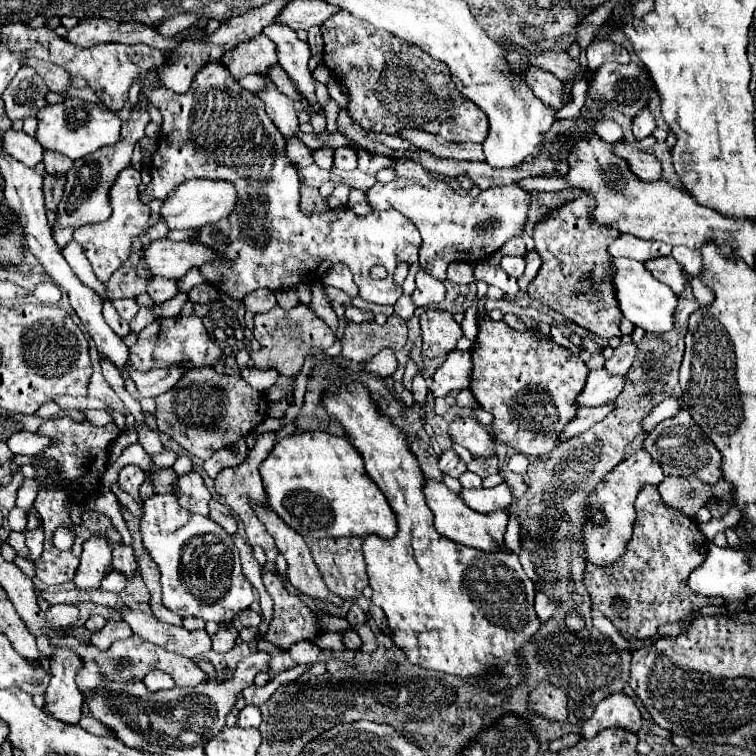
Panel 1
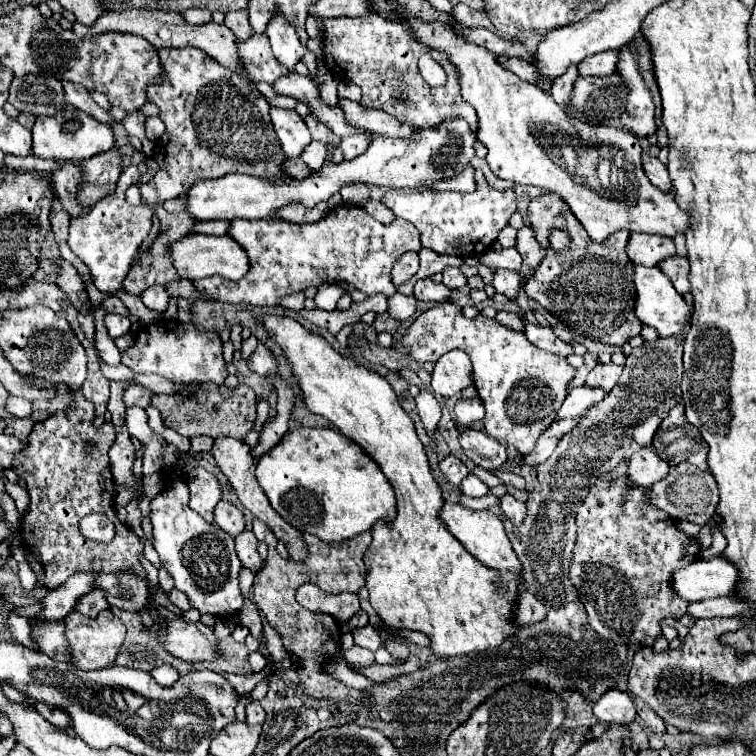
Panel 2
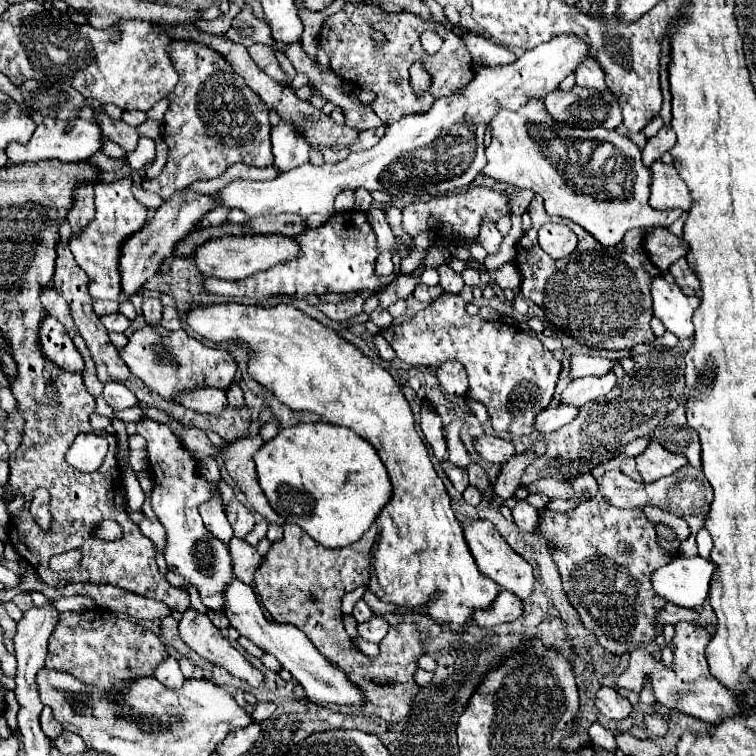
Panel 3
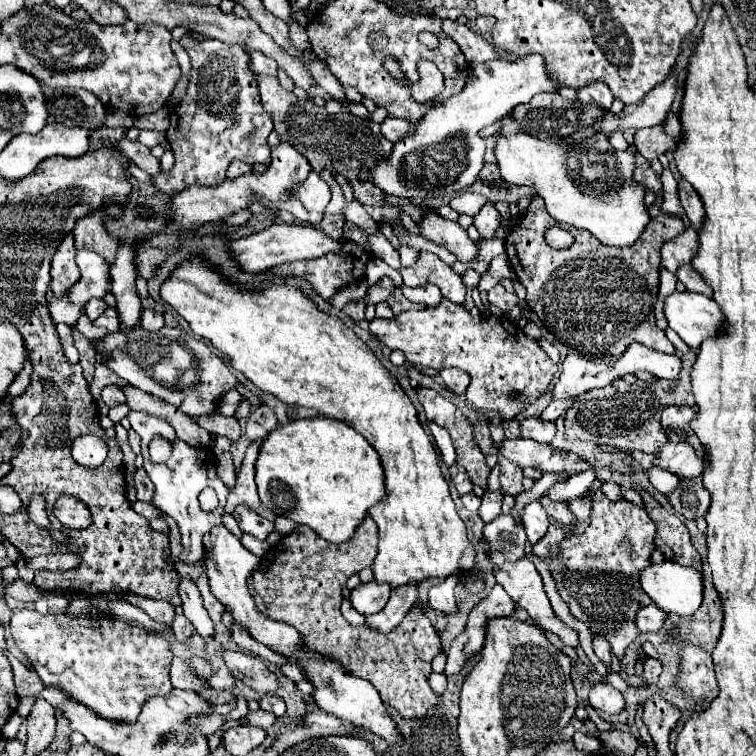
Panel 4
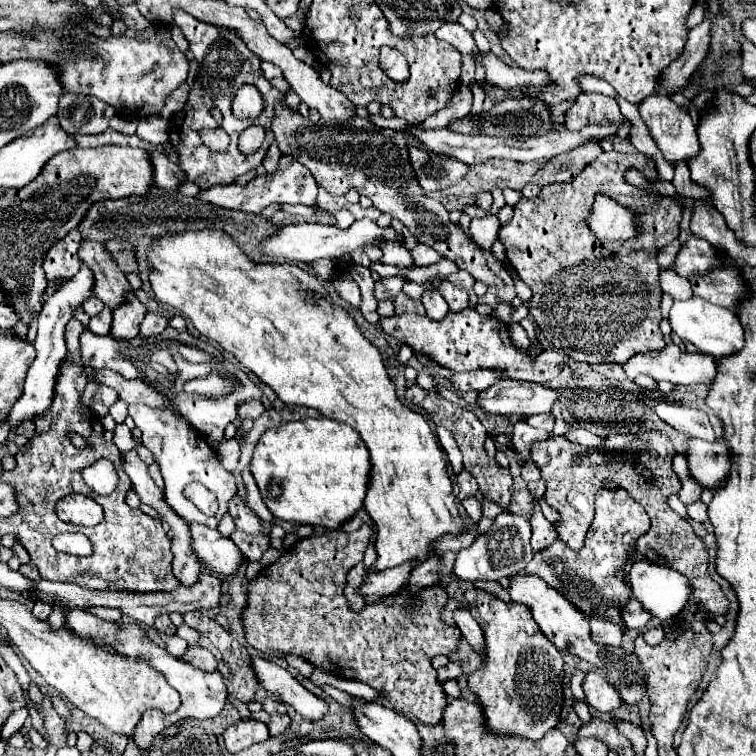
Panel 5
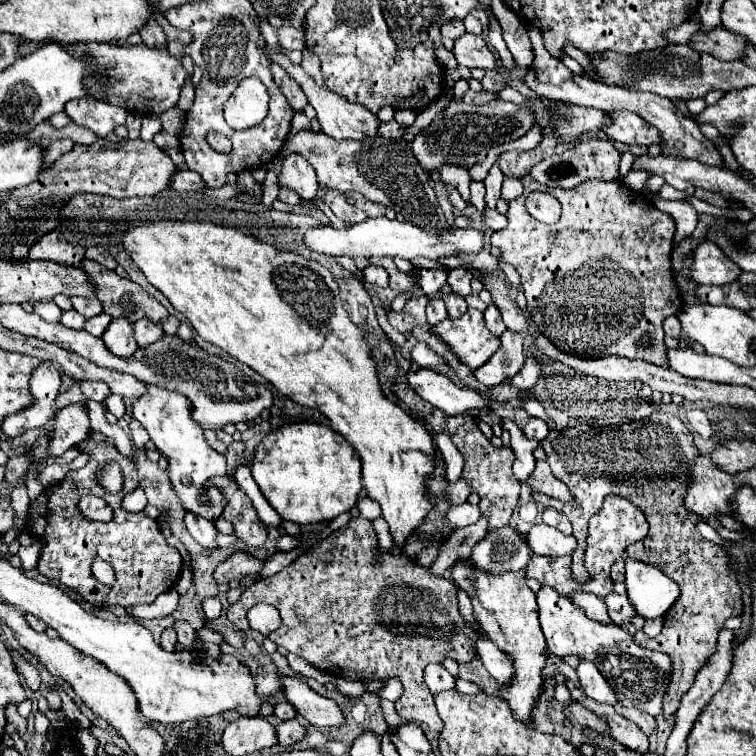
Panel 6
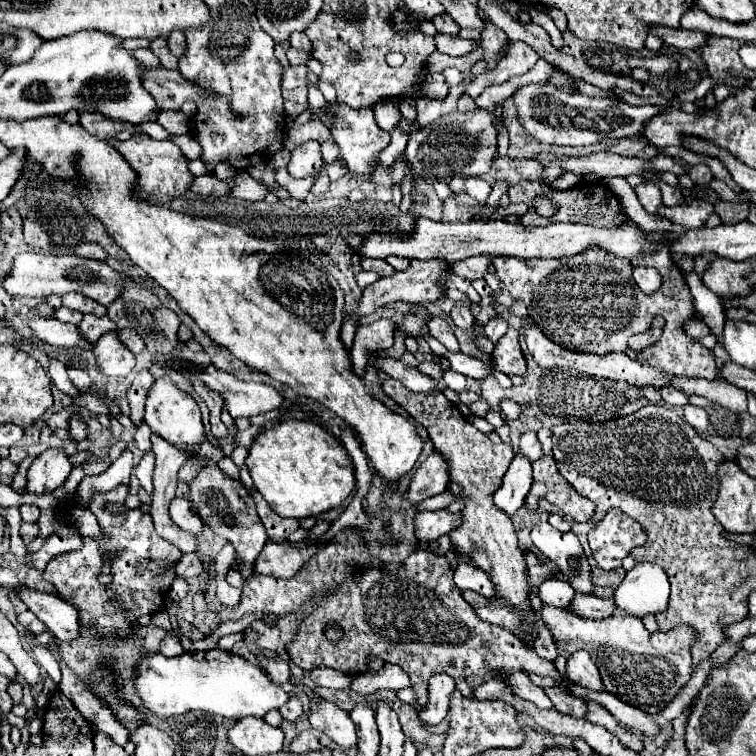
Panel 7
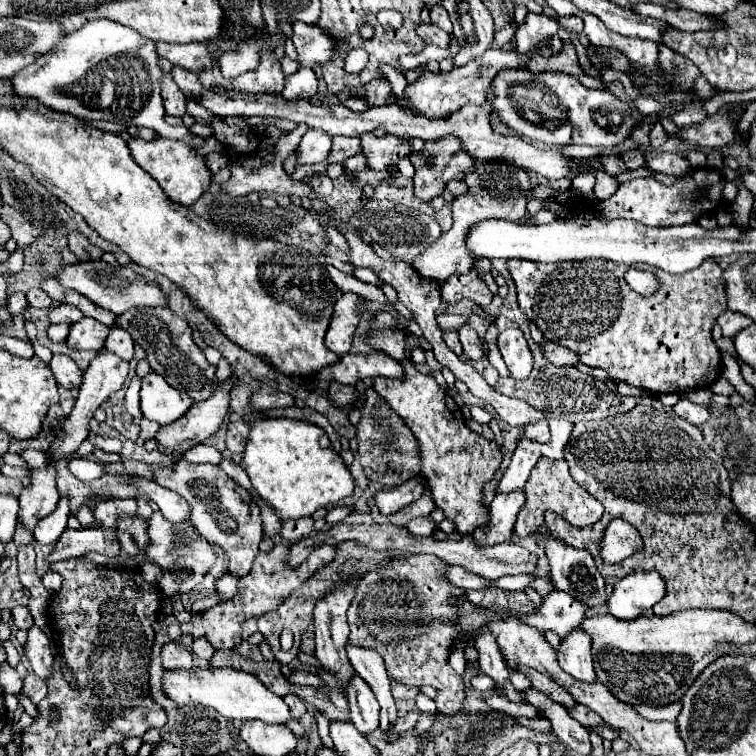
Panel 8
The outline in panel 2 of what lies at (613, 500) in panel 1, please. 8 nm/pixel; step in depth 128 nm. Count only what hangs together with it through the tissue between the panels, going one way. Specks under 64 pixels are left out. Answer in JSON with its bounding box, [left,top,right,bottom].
[628,446,670,486]

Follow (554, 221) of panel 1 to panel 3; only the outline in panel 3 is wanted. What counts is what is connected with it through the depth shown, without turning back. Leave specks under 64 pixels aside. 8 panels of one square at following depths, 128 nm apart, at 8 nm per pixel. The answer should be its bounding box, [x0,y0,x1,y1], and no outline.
[514,196,662,350]

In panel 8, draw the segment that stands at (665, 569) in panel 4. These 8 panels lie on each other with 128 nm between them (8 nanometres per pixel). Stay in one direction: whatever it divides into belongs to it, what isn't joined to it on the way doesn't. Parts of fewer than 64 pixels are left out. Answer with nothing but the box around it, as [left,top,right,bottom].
[608,570,664,620]

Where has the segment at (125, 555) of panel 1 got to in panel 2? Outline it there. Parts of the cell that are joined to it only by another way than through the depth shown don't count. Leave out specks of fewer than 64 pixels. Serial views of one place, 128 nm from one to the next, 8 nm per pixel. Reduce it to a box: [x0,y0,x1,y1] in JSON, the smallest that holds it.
[94,574,150,612]

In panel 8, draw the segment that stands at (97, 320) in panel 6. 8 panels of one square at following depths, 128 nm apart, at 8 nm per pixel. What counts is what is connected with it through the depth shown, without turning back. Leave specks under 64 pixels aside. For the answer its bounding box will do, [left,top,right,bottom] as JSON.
[66,318,110,352]

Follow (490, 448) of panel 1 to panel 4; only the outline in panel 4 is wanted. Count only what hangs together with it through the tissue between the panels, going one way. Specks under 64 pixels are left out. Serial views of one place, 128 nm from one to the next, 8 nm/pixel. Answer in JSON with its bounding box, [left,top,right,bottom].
[496,438,594,476]

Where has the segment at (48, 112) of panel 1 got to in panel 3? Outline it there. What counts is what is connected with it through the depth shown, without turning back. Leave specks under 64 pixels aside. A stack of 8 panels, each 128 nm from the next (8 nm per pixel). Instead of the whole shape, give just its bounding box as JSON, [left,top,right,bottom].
[6,118,102,166]

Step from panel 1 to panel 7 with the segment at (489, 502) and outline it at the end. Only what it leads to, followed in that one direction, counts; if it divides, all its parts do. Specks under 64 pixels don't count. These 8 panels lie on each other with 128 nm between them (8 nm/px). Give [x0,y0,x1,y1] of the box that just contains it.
[532,522,594,594]

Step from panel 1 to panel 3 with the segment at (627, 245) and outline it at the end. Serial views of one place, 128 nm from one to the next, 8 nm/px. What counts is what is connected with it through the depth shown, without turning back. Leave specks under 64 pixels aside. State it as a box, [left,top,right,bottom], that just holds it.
[644,228,688,272]

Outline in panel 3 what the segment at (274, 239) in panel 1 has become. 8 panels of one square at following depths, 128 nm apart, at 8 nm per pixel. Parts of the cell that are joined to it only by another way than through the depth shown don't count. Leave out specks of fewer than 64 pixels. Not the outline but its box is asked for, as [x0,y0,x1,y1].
[142,40,394,300]

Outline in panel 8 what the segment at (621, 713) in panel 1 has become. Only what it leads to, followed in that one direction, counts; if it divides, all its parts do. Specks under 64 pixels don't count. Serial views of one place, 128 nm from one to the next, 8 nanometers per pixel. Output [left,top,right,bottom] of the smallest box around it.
[558,626,594,682]

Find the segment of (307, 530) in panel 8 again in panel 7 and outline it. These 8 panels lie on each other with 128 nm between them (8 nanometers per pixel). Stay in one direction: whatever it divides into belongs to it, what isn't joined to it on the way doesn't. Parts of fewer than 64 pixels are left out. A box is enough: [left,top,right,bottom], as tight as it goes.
[252,492,300,542]

